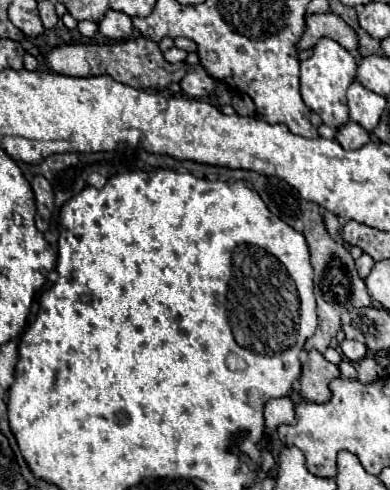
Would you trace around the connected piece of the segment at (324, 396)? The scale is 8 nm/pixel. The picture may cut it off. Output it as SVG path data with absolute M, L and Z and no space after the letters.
M309 351L309 359L301 371L301 395L313 403L325 403L331 395L327 383L339 377L337 365L329 363L319 351Z

